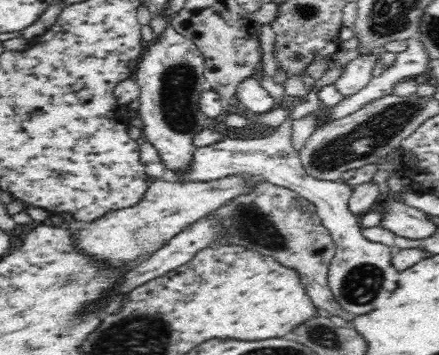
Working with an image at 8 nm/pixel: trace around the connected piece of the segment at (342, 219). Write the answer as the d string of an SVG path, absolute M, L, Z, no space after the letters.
M358 47L331 54L331 58L338 61L340 66L333 70L328 69L320 79L316 79L305 100L300 100L295 105L294 112L288 115L271 135L266 137L254 136L248 139L227 137L214 144L197 147L189 167L183 173L176 175L167 172L162 179L209 182L230 175L248 174L262 177L274 186L289 188L309 200L316 207L322 225L327 228L336 245L336 253L331 260L327 276L330 290L336 302L344 310L356 315L363 315L372 312L375 308L382 307L391 292L397 287L400 274L396 272L391 261L393 250L389 246L368 240L362 234L363 228L359 223L359 216L350 212L348 206L353 188L342 181L324 181L308 177L301 163L299 152L292 147L291 143L292 122L318 111L321 101L316 92L322 86L333 85L340 78L340 74L347 64L358 56L360 56Z

